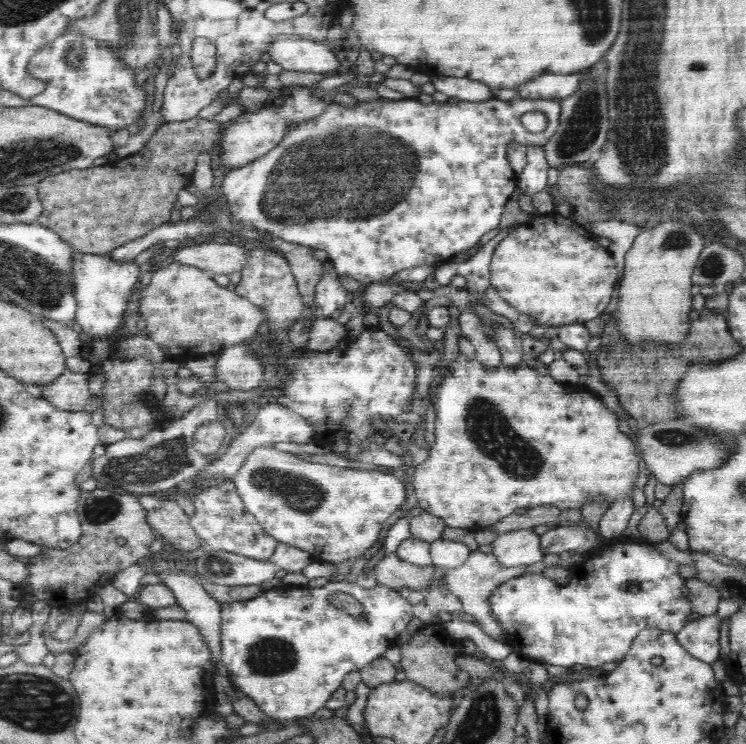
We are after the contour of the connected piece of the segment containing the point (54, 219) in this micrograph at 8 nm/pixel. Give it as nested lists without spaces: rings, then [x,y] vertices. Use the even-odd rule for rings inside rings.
[[[199,117],[182,122],[165,122],[135,154],[99,167],[64,171],[44,178],[36,184],[43,214],[34,223],[52,229],[78,253],[108,255],[119,246],[170,222],[178,192],[186,189],[192,181],[198,154],[209,153],[210,150],[217,148],[226,126],[227,123]]]

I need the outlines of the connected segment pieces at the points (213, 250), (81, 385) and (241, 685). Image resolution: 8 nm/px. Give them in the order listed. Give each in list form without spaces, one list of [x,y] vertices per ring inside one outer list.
[[[208,240],[198,245],[184,247],[172,255],[172,261],[195,266],[211,275],[241,272],[248,264],[248,251],[237,241],[218,243]]]
[[[67,371],[50,384],[42,386],[42,394],[56,408],[67,412],[83,411],[88,398],[93,395],[88,392],[88,378],[92,372],[78,373]]]
[[[330,580],[321,587],[309,587],[304,589],[292,588],[288,592],[281,590],[265,590],[266,594],[262,594],[260,598],[252,598],[245,601],[234,600],[231,603],[222,602],[221,612],[221,644],[220,644],[220,661],[222,665],[228,669],[228,678],[233,686],[238,687],[241,692],[244,692],[251,700],[256,702],[256,705],[266,713],[266,715],[282,720],[308,718],[311,717],[322,706],[326,706],[326,702],[334,692],[341,688],[342,680],[348,672],[352,670],[362,670],[370,662],[383,656],[383,654],[394,644],[396,637],[406,629],[408,622],[414,618],[414,604],[402,597],[396,589],[384,585],[376,585],[371,589],[364,589],[358,586],[355,582],[334,582]]]

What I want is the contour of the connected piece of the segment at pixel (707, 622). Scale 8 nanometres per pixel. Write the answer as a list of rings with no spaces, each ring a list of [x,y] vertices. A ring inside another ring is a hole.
[[[717,614],[702,615],[697,620],[687,622],[675,635],[688,653],[712,665],[720,659],[718,643],[720,623],[721,619]]]

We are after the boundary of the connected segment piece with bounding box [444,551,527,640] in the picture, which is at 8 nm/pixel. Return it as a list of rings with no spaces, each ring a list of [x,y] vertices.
[[[472,551],[465,564],[458,568],[446,570],[444,581],[447,589],[455,594],[462,601],[462,608],[466,614],[471,614],[476,624],[488,635],[496,640],[505,640],[505,632],[501,624],[493,617],[491,613],[491,604],[489,598],[503,582],[524,575],[527,566],[503,566],[494,554],[483,554],[479,551]]]

